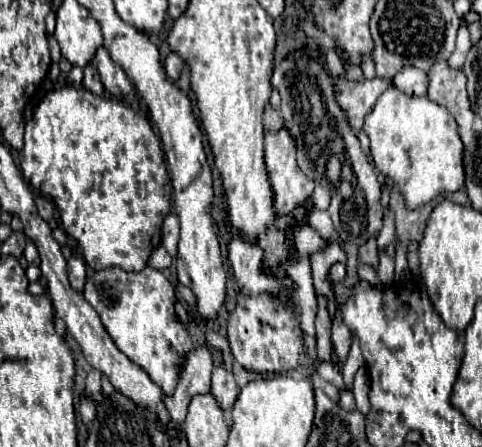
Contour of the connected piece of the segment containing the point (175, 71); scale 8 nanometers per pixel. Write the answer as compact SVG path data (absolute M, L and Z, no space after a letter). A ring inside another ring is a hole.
M172 52L172 54L166 58L166 62L164 62L164 70L166 70L166 74L168 74L172 80L178 80L182 68L184 68L184 60L182 60L176 52Z

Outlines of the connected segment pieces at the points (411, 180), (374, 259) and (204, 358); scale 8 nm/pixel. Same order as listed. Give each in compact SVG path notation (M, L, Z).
M390 86L378 98L374 110L366 116L364 130L368 132L368 138L370 138L370 152L372 152L376 170L380 170L384 176L394 180L394 184L400 188L408 208L420 208L426 202L434 200L440 192L446 194L446 192L458 192L464 188L464 164L462 164L464 144L460 142L456 120L452 118L452 114L446 108L434 104L426 96L410 98L404 92Z
M372 238L372 242L366 242L364 246L360 246L358 260L364 264L370 264L370 266L378 266L378 248L376 248L374 238Z
M198 346L192 350L184 364L184 372L178 380L174 396L166 396L164 402L172 414L172 424L182 426L188 410L188 402L196 394L210 392L210 376L214 370L212 354L206 346Z

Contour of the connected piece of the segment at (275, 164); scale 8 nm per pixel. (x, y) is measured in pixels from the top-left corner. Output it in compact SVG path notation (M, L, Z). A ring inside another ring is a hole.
M286 128L266 132L266 168L274 190L276 216L290 214L314 190L314 182L304 176L296 164L294 140Z

